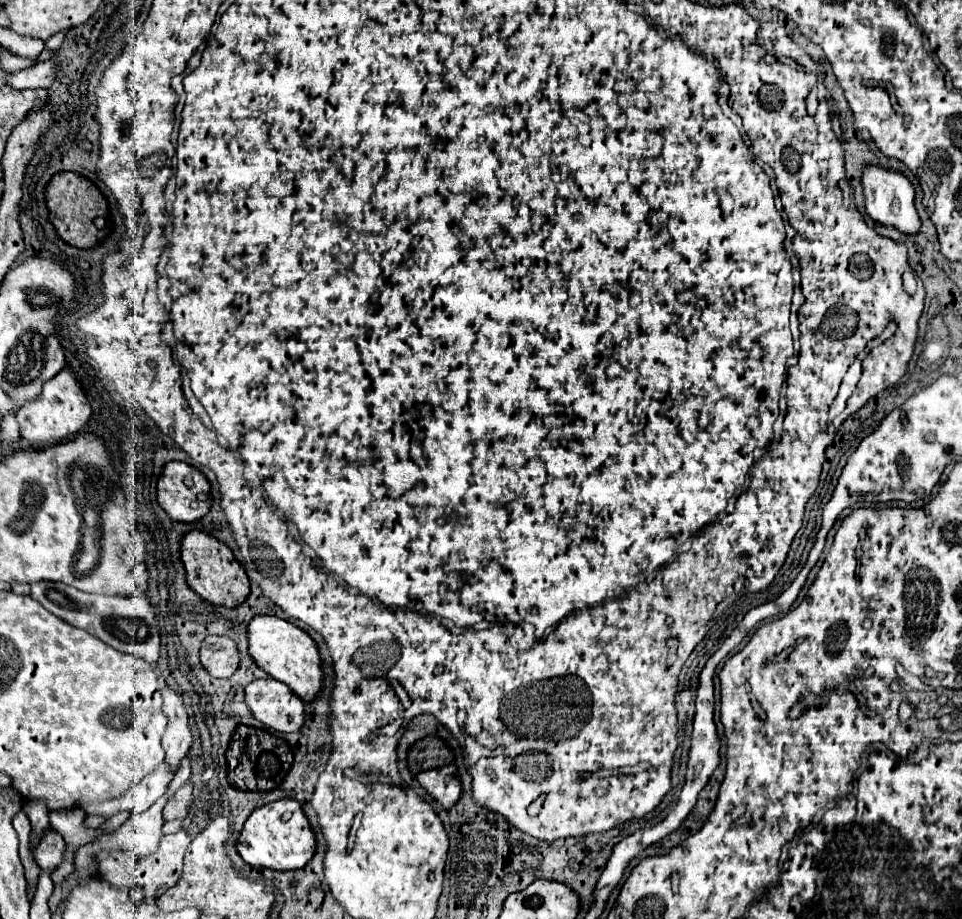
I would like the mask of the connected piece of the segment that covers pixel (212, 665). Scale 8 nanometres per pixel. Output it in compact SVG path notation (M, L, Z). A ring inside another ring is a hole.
M209 635L201 645L201 665L221 679L229 679L239 667L239 651L233 639Z

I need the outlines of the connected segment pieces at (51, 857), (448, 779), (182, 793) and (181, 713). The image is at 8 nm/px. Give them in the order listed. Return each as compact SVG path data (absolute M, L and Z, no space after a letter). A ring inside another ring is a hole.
M47 827L47 829L43 831L39 843L35 845L33 855L35 855L35 861L39 863L39 867L41 867L43 871L51 871L51 869L59 867L59 863L61 863L61 859L63 859L63 851L65 851L65 841L63 841L63 837L61 837L55 829Z
M449 763L417 775L417 781L445 807L451 809L461 797L461 779L457 777L457 765Z
M187 779L175 793L173 797L167 799L165 807L163 807L163 821L175 821L175 819L185 819L189 813L189 807L193 803L193 783L191 779Z
M165 687L165 691L163 691L163 711L169 717L169 725L167 725L167 731L161 739L161 743L167 753L169 765L173 769L177 769L179 761L189 751L189 745L193 739L191 739L189 715L183 705L183 699L171 687Z

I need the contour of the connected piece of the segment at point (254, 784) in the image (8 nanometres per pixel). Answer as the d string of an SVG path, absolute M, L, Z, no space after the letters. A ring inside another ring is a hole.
M239 727L227 749L229 783L241 791L271 791L283 783L291 761L291 749L283 739L271 735L269 731Z

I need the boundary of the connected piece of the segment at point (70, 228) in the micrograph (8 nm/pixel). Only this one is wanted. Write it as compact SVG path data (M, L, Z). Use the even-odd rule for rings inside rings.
M59 173L49 181L45 197L47 197L49 219L65 243L79 249L93 249L103 241L103 235L99 235L99 229L93 225L93 219L95 217L107 219L109 207L107 199L103 197L103 193L97 189L95 183L77 173Z

